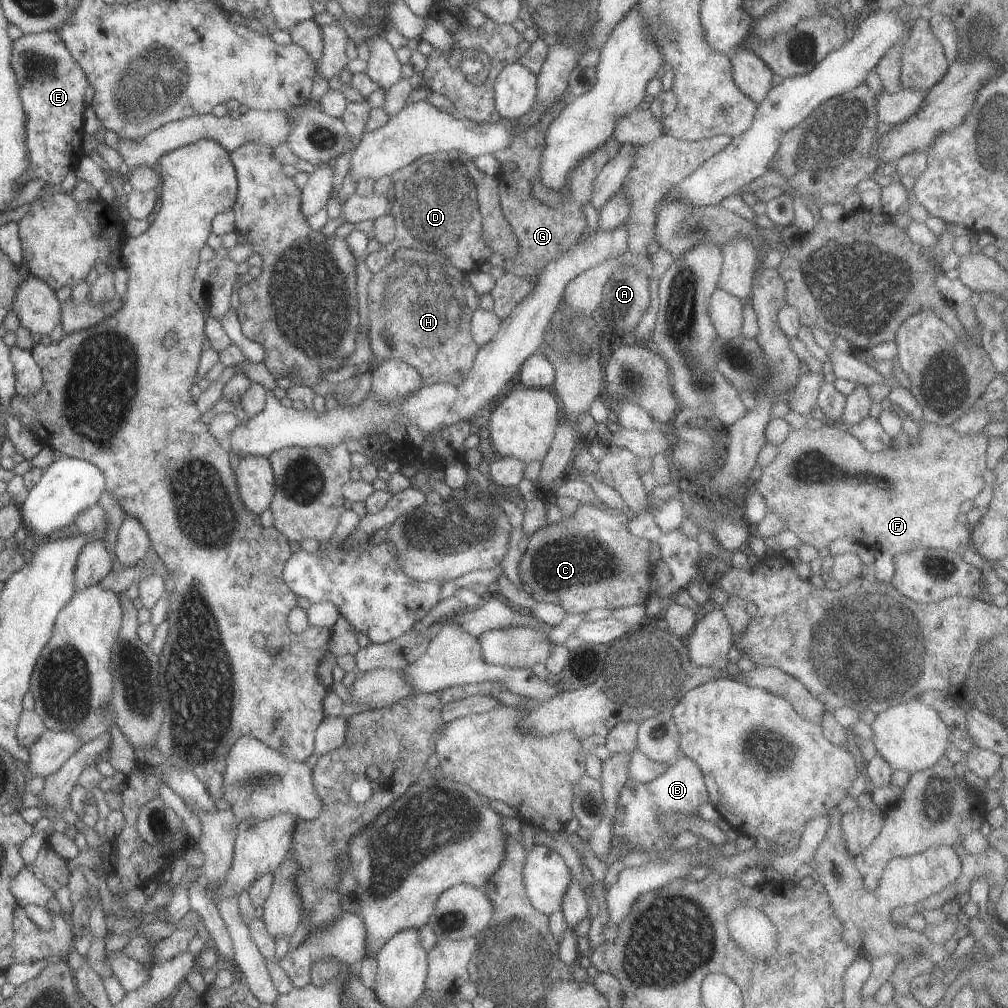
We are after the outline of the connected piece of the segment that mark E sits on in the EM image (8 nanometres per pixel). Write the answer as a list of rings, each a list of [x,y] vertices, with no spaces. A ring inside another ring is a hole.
[[[56,31],[22,34],[21,38],[12,41],[10,64],[25,116],[27,168],[17,182],[23,182],[25,187],[29,180],[37,178],[46,184],[58,185],[83,156],[83,92],[88,85],[87,79],[63,42],[57,38]]]

